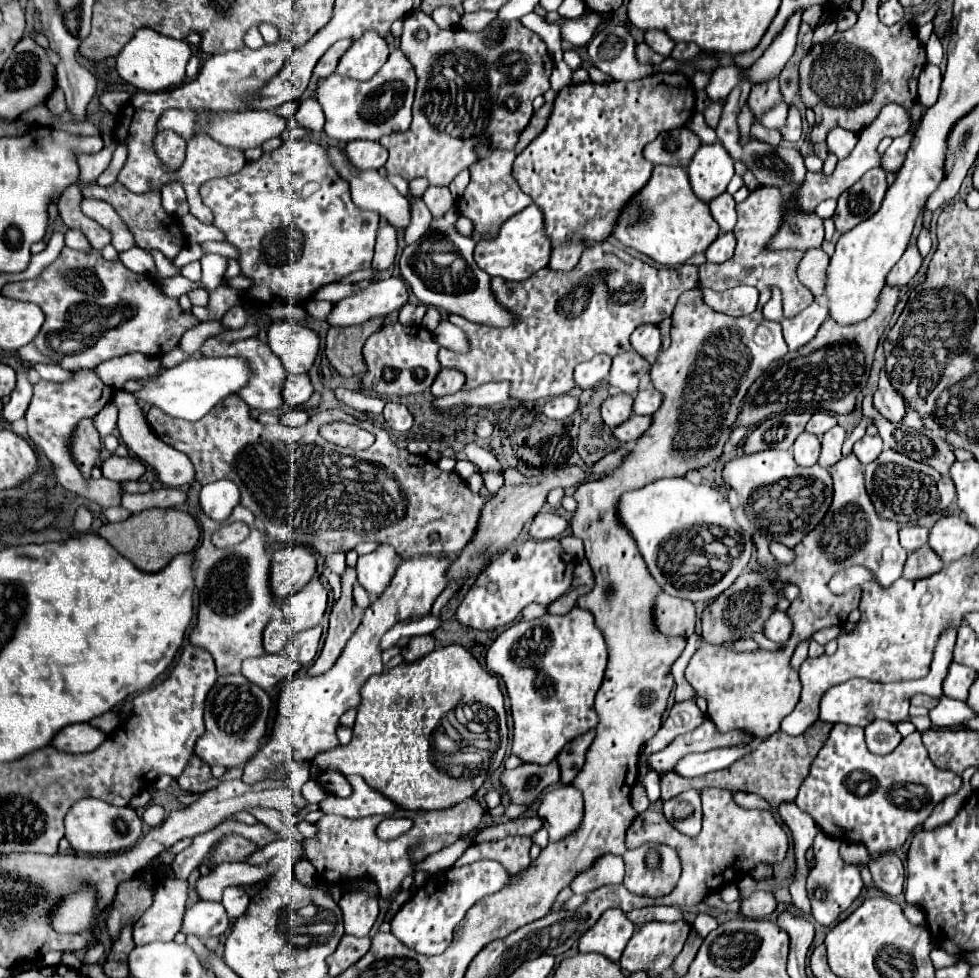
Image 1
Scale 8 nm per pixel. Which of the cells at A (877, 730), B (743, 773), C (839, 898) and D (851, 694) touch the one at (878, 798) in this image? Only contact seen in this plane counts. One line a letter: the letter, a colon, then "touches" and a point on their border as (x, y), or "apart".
A: touches (873, 752)
B: touches (812, 762)
C: touches (830, 835)
D: touches (849, 724)

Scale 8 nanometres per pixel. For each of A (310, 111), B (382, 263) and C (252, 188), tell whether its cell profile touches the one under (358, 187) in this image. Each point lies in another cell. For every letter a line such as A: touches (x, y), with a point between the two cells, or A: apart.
A: apart
B: touches (390, 224)
C: touches (349, 187)

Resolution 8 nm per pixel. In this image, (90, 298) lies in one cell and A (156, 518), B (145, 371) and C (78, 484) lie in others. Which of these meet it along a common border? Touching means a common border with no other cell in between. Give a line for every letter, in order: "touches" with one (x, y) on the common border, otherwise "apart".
A: apart
B: touches (127, 354)
C: touches (83, 368)

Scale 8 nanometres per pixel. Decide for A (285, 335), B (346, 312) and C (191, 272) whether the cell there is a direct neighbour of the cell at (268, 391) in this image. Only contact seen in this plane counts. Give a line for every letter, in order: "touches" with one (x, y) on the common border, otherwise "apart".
A: touches (278, 358)
B: apart
C: apart

